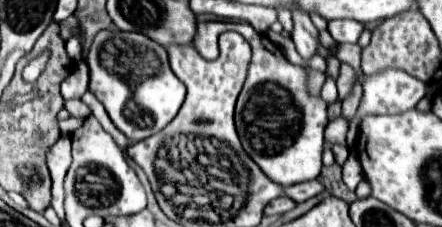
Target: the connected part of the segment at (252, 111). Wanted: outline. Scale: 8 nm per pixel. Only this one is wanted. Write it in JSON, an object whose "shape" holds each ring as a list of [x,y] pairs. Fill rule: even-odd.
{"shape":[[[198,22],[192,46],[202,58],[216,60],[218,36],[226,30],[240,32],[252,46],[248,78],[236,102],[236,130],[246,154],[282,188],[318,178],[322,168],[324,128],[328,124],[328,104],[322,98],[308,94],[304,68],[290,64],[280,48],[274,46],[266,34],[256,32],[248,22]]]}

